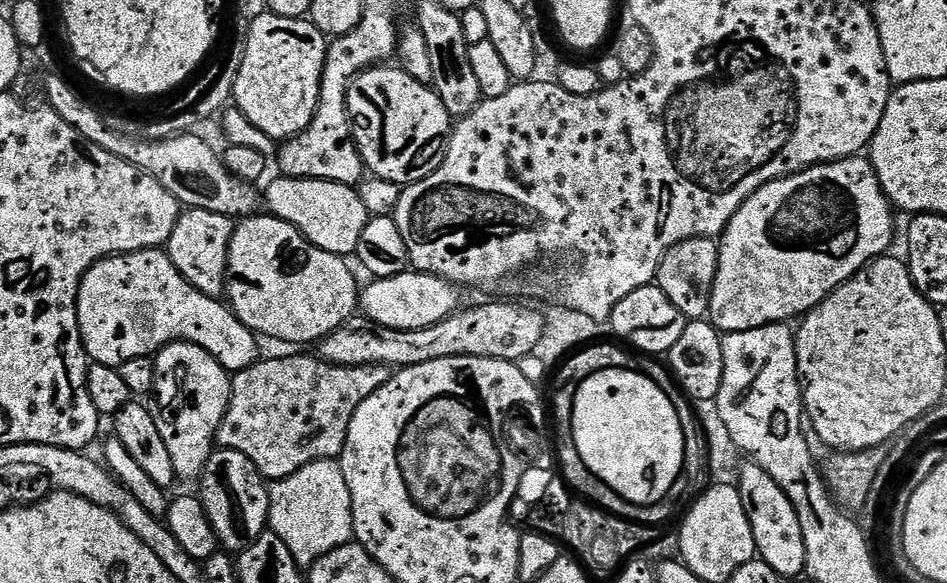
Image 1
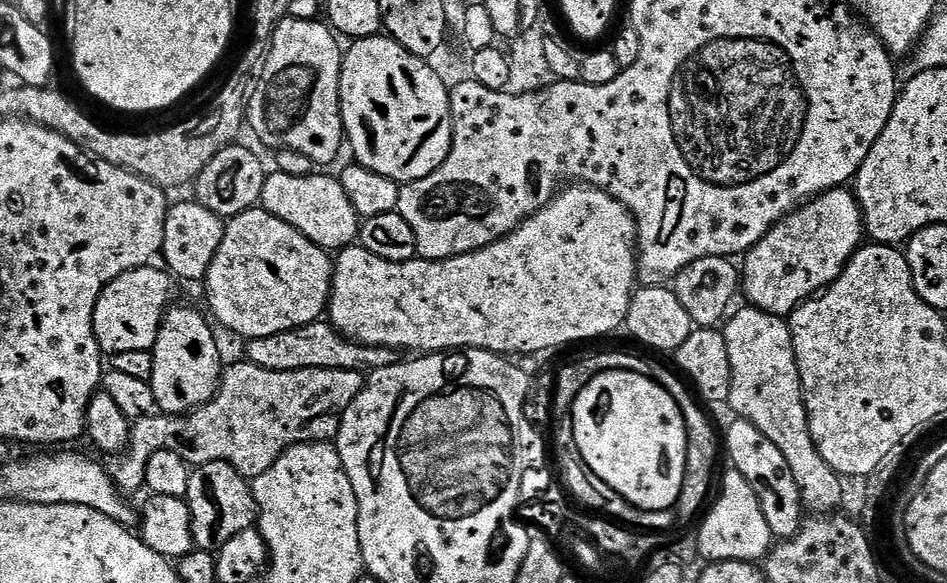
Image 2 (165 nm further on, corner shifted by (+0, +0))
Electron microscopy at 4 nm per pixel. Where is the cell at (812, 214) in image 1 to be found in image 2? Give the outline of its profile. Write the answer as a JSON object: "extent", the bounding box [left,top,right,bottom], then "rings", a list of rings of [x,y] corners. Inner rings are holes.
{"extent":[742,187,865,317],"rings":[[[847,187],[811,197],[778,221],[743,257],[742,292],[748,295],[747,303],[771,315],[791,317],[801,304],[840,277],[865,236],[860,201]]]}

